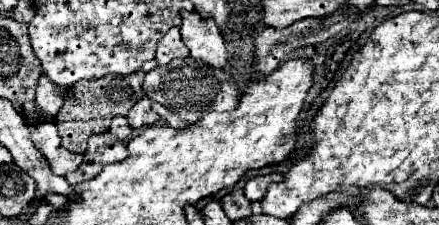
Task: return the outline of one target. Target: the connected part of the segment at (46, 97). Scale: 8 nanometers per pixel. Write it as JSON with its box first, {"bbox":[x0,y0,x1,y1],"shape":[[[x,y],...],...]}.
{"bbox":[36,76,66,120],"shape":[[[42,76],[38,80],[38,88],[36,88],[36,104],[42,110],[42,116],[46,120],[54,118],[58,114],[58,110],[62,108],[66,96],[66,88],[62,86],[54,86],[54,82],[50,82],[46,76]]]}

